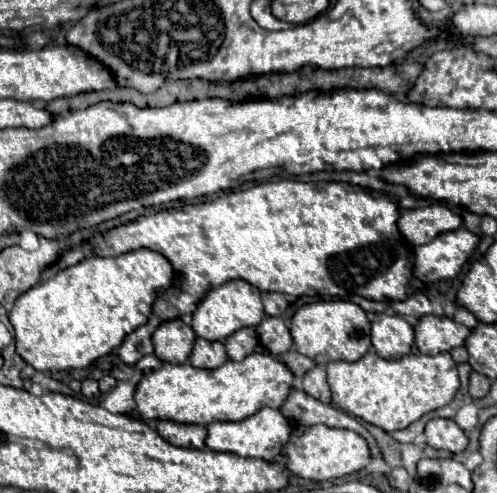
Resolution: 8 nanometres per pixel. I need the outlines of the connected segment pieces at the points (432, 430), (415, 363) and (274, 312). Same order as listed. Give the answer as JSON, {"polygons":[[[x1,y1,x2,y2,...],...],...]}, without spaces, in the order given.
{"polygons":[[[434,418,426,424,424,430,428,444,436,450,448,450,452,454,464,452,468,446,468,438,462,428,452,418]],[[370,350,358,362,330,362,326,370,332,406,354,414,356,418,362,418,386,432,402,430,424,414,446,406,460,388,456,362,448,352,438,356,406,354,398,360,384,360,374,350]],[[278,292,262,294,262,302,264,302,264,312,268,316,282,316,288,308,288,302,286,302,284,294,278,294]]]}

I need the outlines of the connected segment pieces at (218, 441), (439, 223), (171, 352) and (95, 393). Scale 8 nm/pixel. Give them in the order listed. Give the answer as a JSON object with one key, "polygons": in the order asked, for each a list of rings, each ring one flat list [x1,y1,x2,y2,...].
{"polygons":[[[262,408,254,416,240,422,212,422,206,428,208,428,206,446,210,450,232,452,244,458,262,458,262,460,274,460,280,454,284,442,288,442,292,434,290,422,280,414,280,410,274,408]],[[430,204,426,208,406,210,398,218,398,230,412,246,428,244,438,234,450,232,462,226,462,218,442,204]],[[182,320,162,322,158,326,158,330,152,334,154,354,162,362,172,362,172,364,188,362,194,340,196,340,194,330,190,326,186,326]],[[84,380,84,382,82,382,82,394,84,394,88,400,96,400,96,398,100,398,98,382,96,382,96,380]]]}

